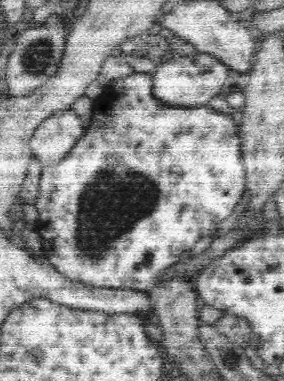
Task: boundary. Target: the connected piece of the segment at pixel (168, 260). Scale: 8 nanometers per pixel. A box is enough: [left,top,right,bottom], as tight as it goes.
[35,73,246,292]

